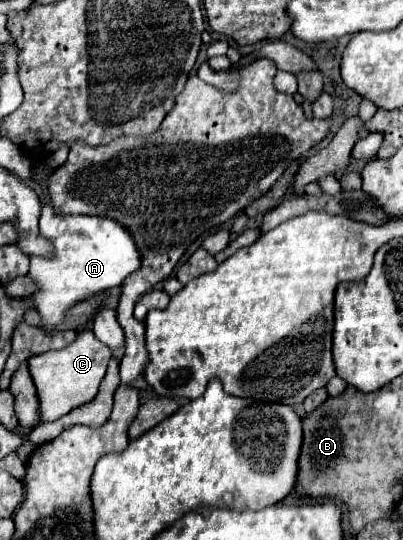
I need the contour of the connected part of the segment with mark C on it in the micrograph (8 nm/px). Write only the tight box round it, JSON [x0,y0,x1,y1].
[29,331,111,421]

